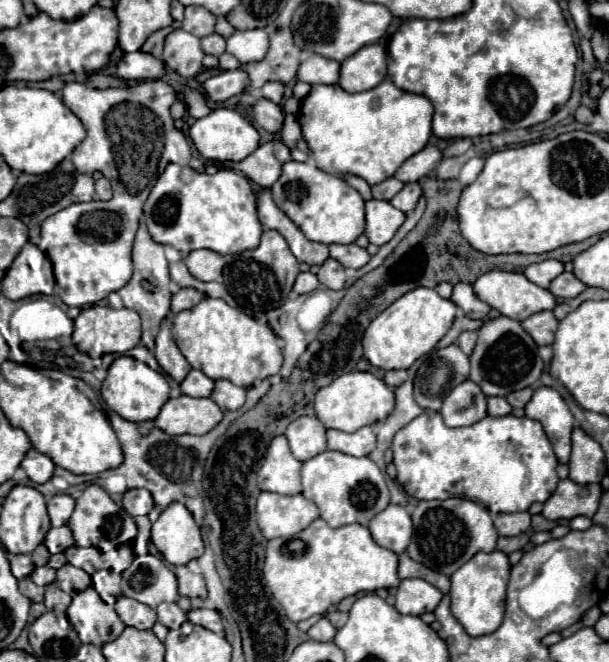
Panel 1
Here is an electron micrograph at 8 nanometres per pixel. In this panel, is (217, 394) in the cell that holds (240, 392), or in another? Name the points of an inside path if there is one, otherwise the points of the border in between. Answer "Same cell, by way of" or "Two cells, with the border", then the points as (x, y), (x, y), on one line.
Same cell, by way of (228, 393)

